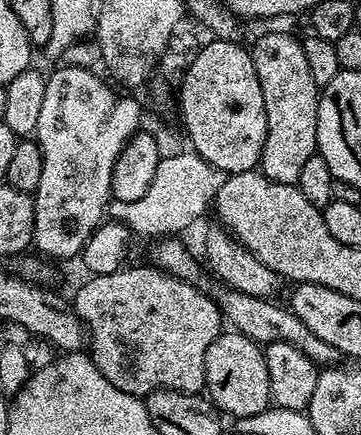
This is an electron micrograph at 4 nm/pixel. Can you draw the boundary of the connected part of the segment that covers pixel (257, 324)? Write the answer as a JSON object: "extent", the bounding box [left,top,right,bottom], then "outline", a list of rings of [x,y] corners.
{"extent":[208,283,340,367],"outline":[[[214,283],[211,289],[208,289],[209,296],[216,299],[218,312],[222,314],[227,322],[230,321],[235,330],[243,333],[245,337],[250,337],[259,345],[265,347],[272,343],[292,343],[300,351],[304,351],[304,355],[308,355],[308,359],[312,359],[314,364],[319,367],[334,367],[339,364],[340,354],[336,351],[336,347],[328,347],[328,343],[324,343],[324,339],[316,339],[316,335],[312,335],[312,331],[308,331],[308,327],[304,327],[304,323],[300,323],[300,319],[296,319],[296,315],[290,312],[285,304],[273,305],[273,300],[265,297],[253,297],[252,295],[244,295],[240,291],[229,287],[223,287],[221,284]]]}

